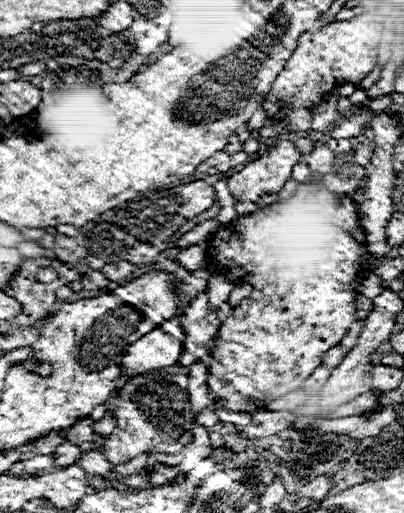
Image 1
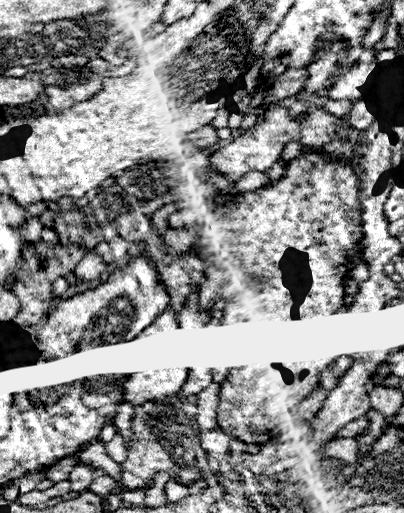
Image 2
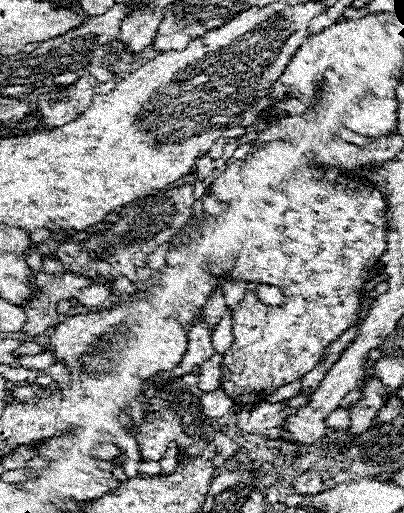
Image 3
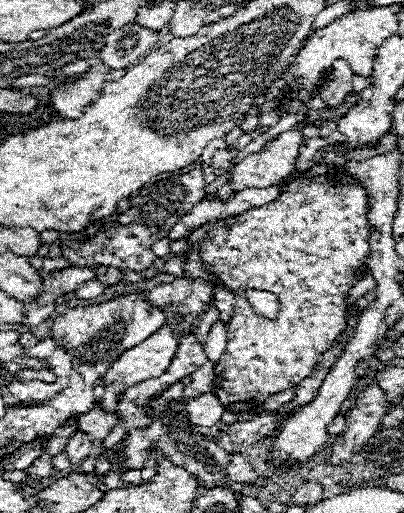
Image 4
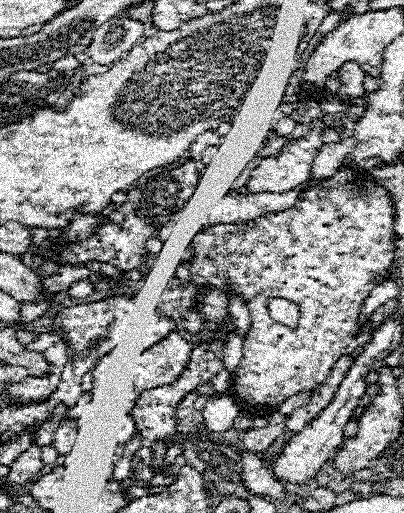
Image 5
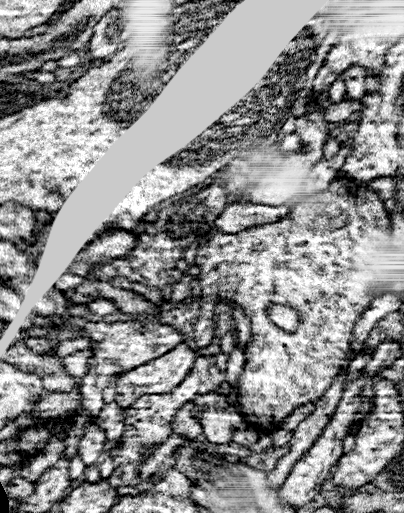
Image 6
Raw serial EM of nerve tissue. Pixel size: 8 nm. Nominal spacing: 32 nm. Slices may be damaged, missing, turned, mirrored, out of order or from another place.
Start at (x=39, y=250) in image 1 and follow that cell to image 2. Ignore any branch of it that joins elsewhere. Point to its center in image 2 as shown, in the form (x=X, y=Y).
(x=31, y=232)

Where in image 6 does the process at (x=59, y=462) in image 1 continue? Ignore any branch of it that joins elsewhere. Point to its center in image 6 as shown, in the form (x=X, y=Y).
(x=91, y=448)

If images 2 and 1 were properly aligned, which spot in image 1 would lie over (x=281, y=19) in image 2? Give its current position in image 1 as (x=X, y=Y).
(x=286, y=61)

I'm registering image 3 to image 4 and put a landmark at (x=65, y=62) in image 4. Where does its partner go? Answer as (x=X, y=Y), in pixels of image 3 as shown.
(x=56, y=73)

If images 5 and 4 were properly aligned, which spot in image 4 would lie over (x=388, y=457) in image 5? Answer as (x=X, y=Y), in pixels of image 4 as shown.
(x=374, y=452)

